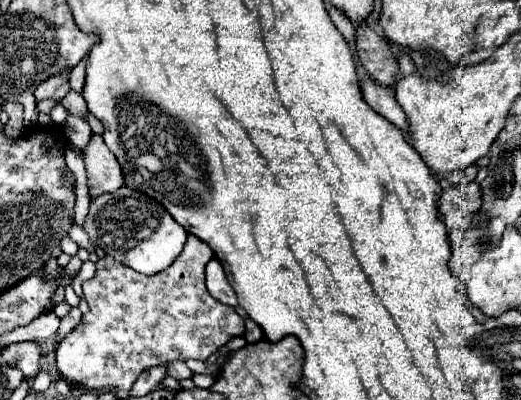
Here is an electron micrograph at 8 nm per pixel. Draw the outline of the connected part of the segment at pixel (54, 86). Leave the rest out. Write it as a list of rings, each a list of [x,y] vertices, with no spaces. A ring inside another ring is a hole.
[[[52,77],[52,79],[46,79],[44,83],[40,83],[34,91],[36,99],[42,101],[42,99],[64,99],[64,95],[70,91],[70,85],[66,79],[62,77]]]

